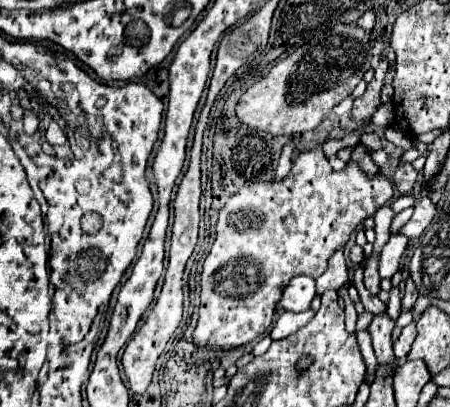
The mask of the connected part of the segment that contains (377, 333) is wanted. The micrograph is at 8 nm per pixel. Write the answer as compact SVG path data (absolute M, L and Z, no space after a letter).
M388 312L376 314L372 318L372 324L368 326L368 332L372 336L372 346L374 346L374 354L378 358L378 364L394 362L392 340L390 340L392 330L394 330L394 320L388 316Z

